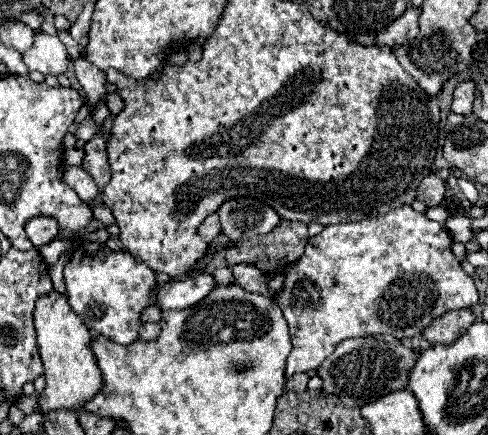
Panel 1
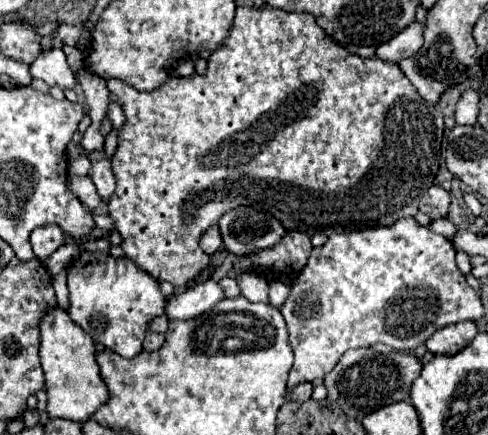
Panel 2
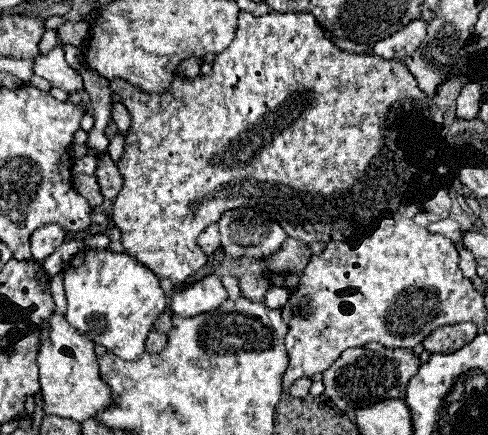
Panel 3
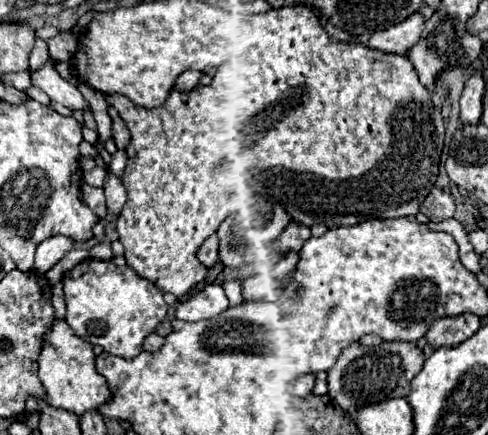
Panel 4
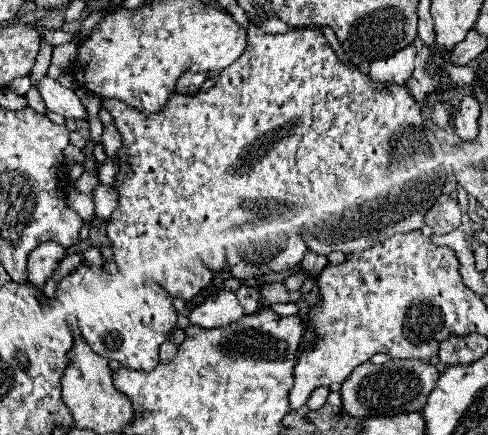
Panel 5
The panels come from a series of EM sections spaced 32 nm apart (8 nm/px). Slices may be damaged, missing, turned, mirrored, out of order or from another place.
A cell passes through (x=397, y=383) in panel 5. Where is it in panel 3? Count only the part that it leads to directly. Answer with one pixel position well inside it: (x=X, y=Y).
(x=360, y=377)

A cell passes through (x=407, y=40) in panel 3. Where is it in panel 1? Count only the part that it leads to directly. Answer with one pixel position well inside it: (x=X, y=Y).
(x=405, y=30)

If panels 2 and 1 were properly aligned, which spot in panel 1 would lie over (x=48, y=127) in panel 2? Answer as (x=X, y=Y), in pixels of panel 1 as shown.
(x=44, y=116)

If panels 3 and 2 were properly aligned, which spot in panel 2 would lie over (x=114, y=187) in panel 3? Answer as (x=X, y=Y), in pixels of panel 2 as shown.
(x=110, y=187)

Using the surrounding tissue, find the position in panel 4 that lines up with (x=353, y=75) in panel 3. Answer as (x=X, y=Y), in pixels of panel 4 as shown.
(x=353, y=65)

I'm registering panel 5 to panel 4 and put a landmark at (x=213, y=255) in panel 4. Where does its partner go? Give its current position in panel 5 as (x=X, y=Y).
(x=223, y=259)

